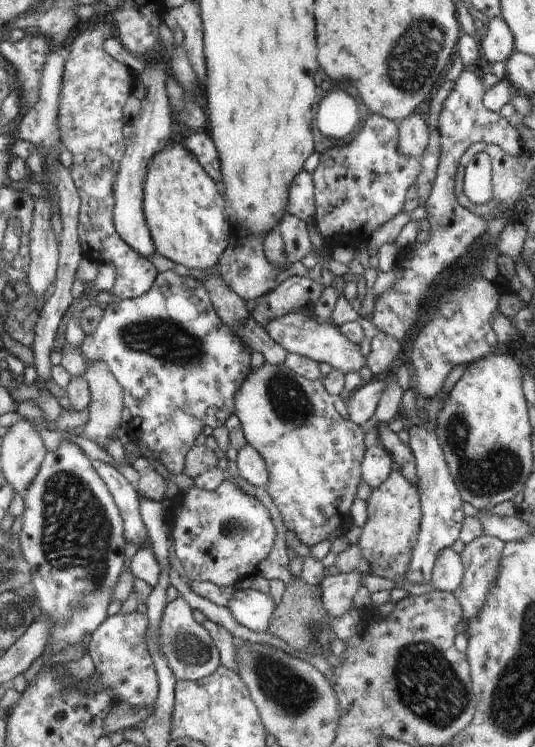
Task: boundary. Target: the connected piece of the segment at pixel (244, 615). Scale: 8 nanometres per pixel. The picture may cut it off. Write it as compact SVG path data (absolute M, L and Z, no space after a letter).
M236 588L228 599L227 607L238 624L254 632L264 632L268 631L276 605L270 594L251 588Z

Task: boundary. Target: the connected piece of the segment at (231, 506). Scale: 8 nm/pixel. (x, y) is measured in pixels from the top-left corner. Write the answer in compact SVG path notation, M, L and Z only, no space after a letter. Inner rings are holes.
M226 480L213 491L192 486L173 497L178 500L172 504L173 552L191 581L234 587L245 577L258 574L258 564L272 550L276 529L268 509L256 497Z

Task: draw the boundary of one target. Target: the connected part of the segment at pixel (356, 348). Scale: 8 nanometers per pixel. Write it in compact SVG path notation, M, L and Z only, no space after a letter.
M298 311L268 321L263 329L275 343L282 346L288 353L308 357L319 363L326 362L333 369L342 371L345 375L358 373L360 369L366 367L367 358L360 352L360 345L346 338L340 332L339 327L331 322L321 323Z

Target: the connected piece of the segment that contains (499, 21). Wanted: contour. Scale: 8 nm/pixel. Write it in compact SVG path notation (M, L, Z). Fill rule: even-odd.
M501 16L488 21L488 30L481 44L483 59L492 64L506 62L516 52L511 28Z

